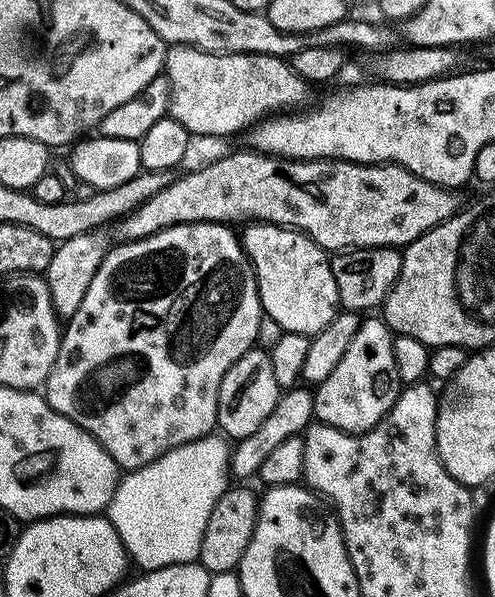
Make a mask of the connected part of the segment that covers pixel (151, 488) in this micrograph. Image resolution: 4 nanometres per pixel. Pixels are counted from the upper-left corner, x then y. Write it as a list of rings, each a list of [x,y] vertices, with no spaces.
[[[210,434],[204,436],[202,440],[172,448],[171,451],[155,458],[155,462],[126,471],[118,479],[117,489],[107,509],[107,518],[115,526],[130,561],[136,567],[138,564],[138,569],[192,564],[197,560],[203,542],[203,530],[207,530],[207,518],[211,518],[215,502],[231,484],[230,451],[230,445],[220,435]]]

